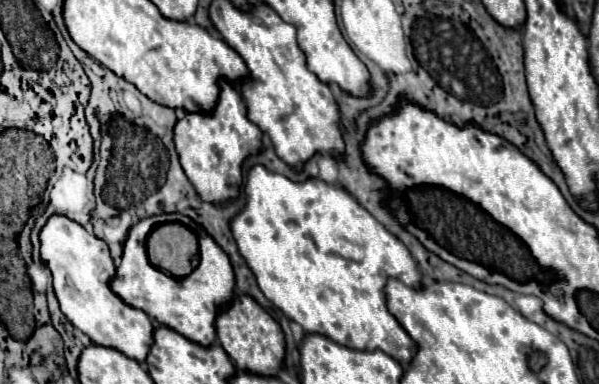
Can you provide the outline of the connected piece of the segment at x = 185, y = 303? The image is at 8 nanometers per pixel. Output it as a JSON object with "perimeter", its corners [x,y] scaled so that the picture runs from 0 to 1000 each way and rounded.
{"perimeter":[[[264,557],[264,563],[247,563],[234,573],[214,609],[214,625],[207,635],[207,667],[204,688],[194,703],[194,724],[187,729],[187,755],[220,802],[240,807],[257,839],[267,849],[287,854],[311,875],[314,885],[334,896],[334,901],[354,901],[361,885],[361,823],[364,807],[374,807],[387,776],[391,776],[391,703],[384,693],[381,661],[337,599],[337,589],[327,583],[327,615],[334,625],[334,693],[321,703],[317,719],[311,724],[290,724],[284,714],[267,708],[247,682],[244,661],[244,620],[260,594],[264,583],[274,578],[304,578],[304,583],[324,583],[314,563],[307,557]]]}

